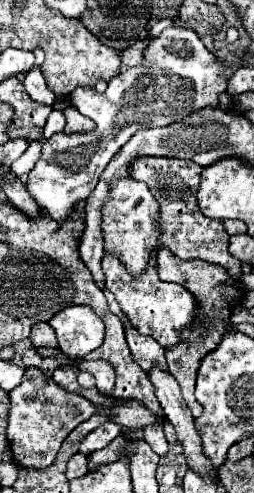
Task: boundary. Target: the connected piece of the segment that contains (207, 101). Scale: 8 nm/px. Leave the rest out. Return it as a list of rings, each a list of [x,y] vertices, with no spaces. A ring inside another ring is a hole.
[[[165,28],[157,38],[149,40],[145,64],[117,74],[109,82],[105,96],[93,88],[77,88],[71,94],[71,104],[83,116],[95,120],[97,128],[83,134],[53,134],[45,140],[41,158],[29,172],[27,192],[55,222],[67,222],[75,204],[89,198],[103,168],[137,130],[169,126],[197,110],[219,108],[219,96],[227,92],[233,72],[235,68],[207,50],[193,30]]]

